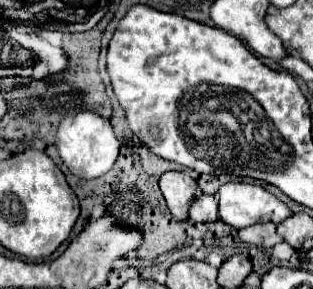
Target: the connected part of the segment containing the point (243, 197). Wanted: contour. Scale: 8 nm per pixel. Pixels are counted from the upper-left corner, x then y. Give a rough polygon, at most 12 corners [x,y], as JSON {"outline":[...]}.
{"outline":[[251,183],[215,193],[219,219],[233,229],[279,225],[291,211]]}

